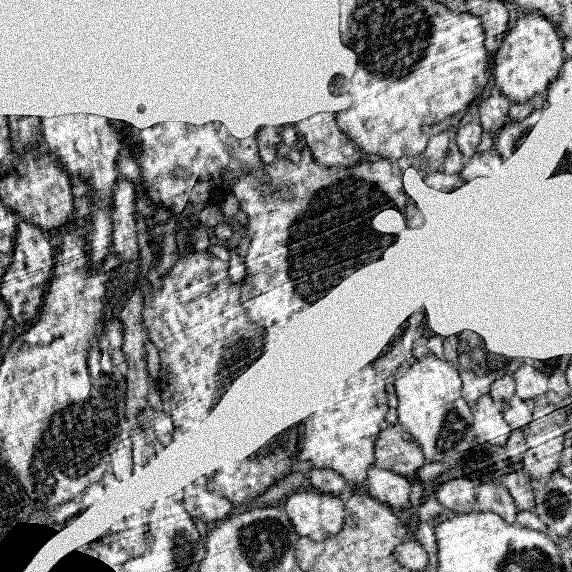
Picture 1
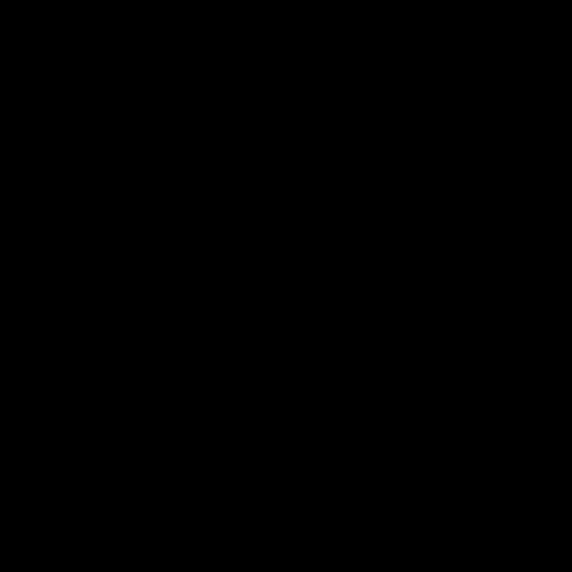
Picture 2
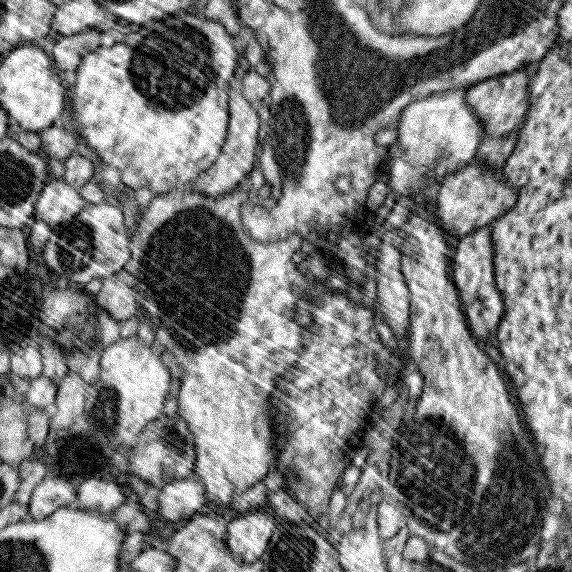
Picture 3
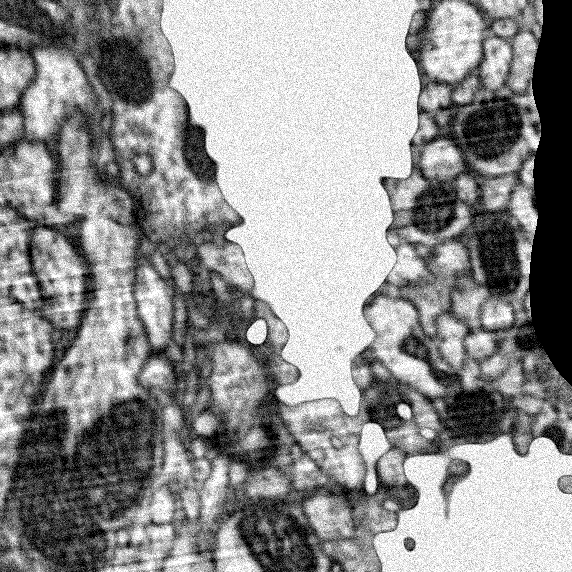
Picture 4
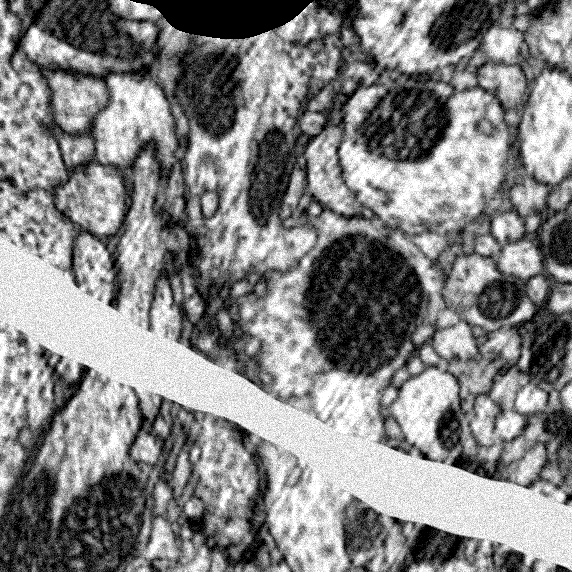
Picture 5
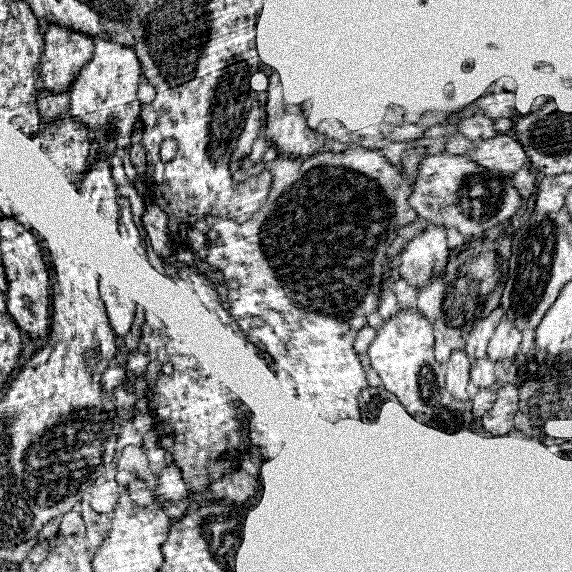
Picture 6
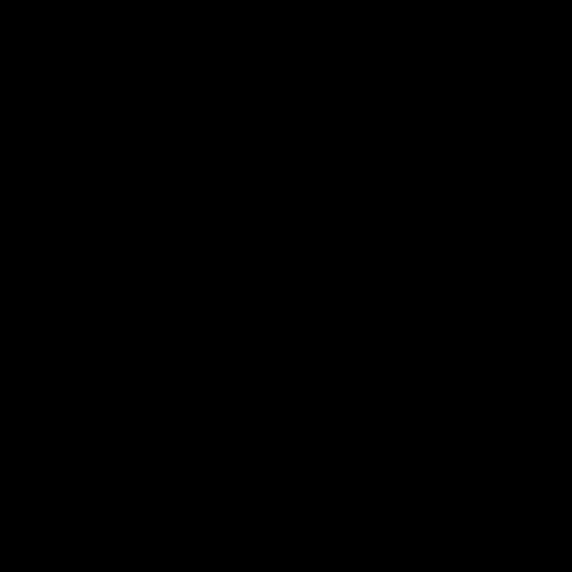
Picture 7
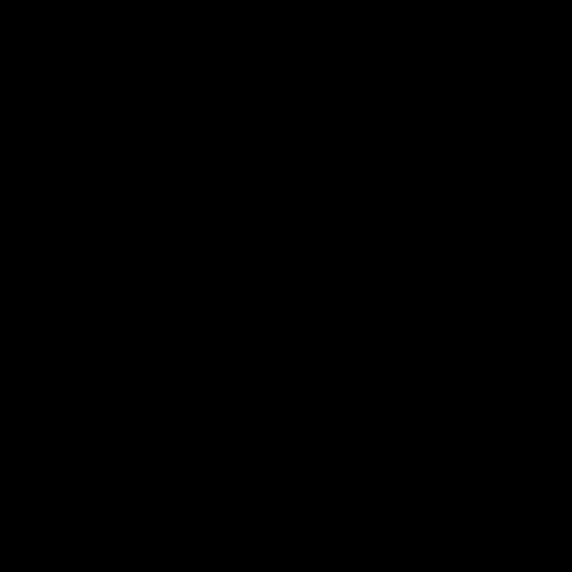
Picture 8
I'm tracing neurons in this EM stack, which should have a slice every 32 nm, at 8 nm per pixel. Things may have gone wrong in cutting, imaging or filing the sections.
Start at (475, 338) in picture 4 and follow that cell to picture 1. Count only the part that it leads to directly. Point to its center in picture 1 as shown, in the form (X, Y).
(518, 414)

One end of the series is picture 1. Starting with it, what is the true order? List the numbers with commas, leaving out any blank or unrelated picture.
1, 3, 6, 5, 4

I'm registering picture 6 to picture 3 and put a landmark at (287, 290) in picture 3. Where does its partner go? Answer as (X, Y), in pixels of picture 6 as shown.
(228, 264)

